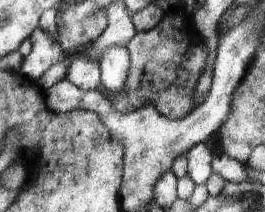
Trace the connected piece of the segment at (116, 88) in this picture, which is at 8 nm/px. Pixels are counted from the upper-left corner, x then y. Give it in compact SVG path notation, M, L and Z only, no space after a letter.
M113 45L103 53L101 59L104 85L113 93L127 93L127 83L131 77L132 57L127 47Z

